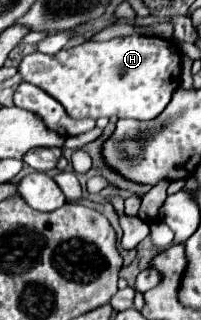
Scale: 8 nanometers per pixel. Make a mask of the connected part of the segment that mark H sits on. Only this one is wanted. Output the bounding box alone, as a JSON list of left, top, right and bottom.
[18,36,182,120]

